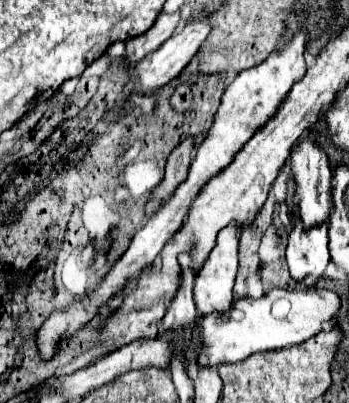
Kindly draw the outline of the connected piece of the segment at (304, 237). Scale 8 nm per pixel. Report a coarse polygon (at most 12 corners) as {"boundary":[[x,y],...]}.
{"boundary":[[299,207],[287,227],[295,281],[315,287],[329,261],[327,223],[303,231]]}

